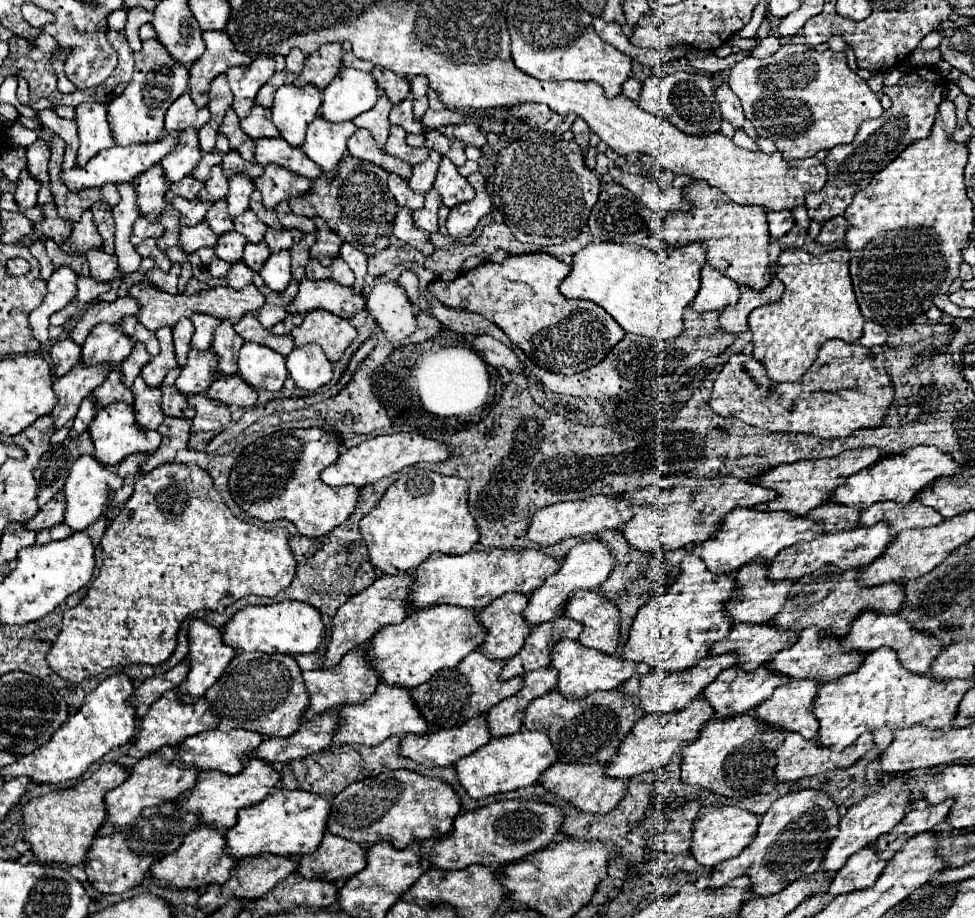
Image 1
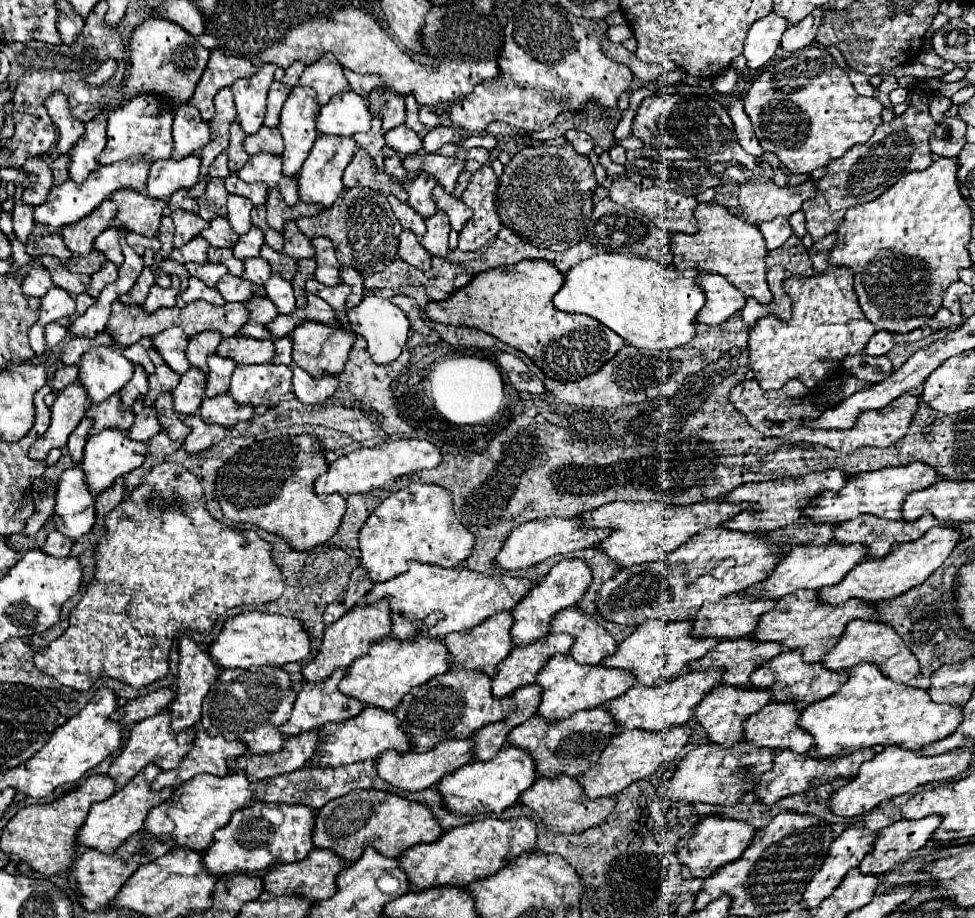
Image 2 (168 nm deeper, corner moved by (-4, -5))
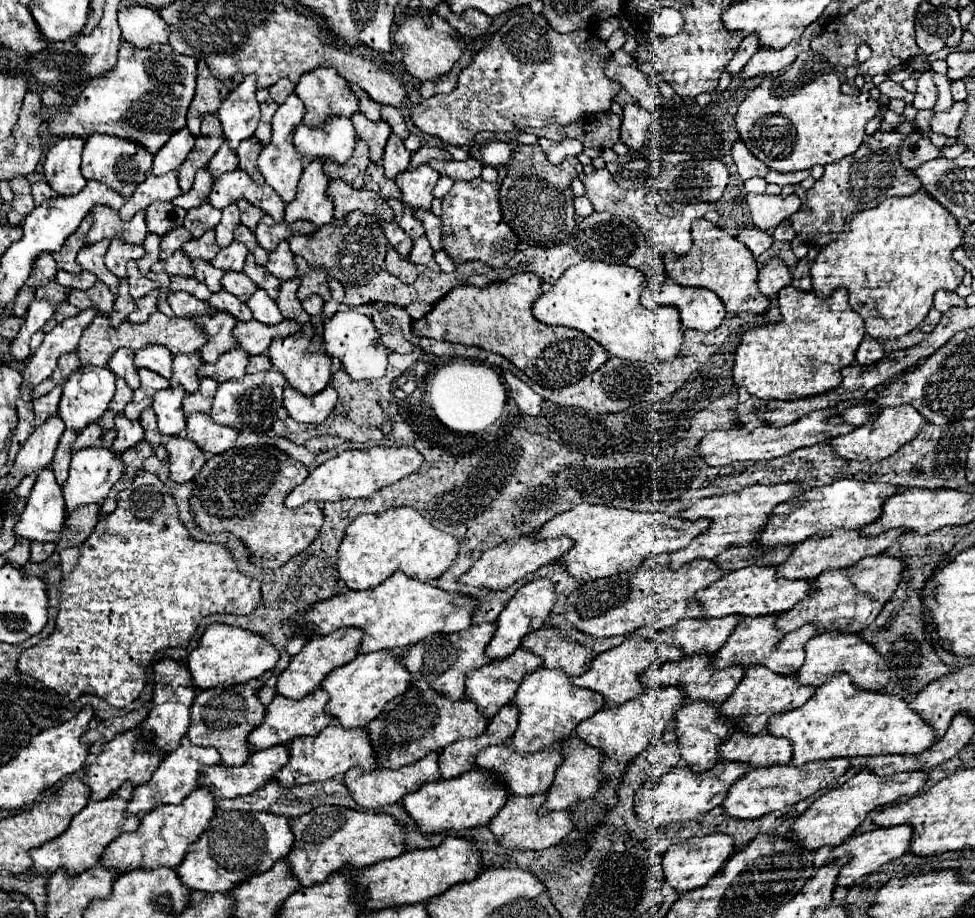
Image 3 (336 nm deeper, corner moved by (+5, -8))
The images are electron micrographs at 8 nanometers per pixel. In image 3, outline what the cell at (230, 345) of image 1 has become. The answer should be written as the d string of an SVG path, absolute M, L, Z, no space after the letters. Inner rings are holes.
M201 379L199 389L193 395L187 395L183 399L183 411L185 411L185 415L191 415L193 411L209 413L215 389L217 389L217 383L213 379Z

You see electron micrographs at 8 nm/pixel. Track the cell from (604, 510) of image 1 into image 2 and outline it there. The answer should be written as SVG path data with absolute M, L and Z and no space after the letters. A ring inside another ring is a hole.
M550 518L550 520L526 522L522 526L514 528L512 534L506 538L502 550L494 558L494 566L500 568L500 570L530 568L530 566L534 566L538 562L544 562L544 560L548 560L552 556L558 556L558 554L568 554L568 552L574 552L574 550L598 546L604 538L606 538L606 528L604 530L582 528L580 518Z

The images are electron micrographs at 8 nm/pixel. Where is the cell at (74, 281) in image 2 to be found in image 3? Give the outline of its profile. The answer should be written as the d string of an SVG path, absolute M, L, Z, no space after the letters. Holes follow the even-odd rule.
M51 279L45 287L37 287L37 299L47 299L55 305L67 301L67 295L69 295L69 291L65 287L61 287L55 279Z

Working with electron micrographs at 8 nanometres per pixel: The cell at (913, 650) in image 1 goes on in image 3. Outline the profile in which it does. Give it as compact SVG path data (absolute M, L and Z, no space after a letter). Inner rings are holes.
M841 631L821 633L821 635L807 641L805 655L807 657L805 657L803 667L797 671L797 679L803 685L819 687L841 671L849 673L849 677L853 679L853 683L857 687L869 689L869 691L881 691L885 687L885 683L889 681L889 667L881 659L881 653L871 643L865 643L859 637L859 633L849 633L849 635L841 635Z

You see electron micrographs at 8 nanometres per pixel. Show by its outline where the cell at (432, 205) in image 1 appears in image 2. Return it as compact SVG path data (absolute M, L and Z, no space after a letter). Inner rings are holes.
M436 212L430 220L426 220L426 236L422 238L422 246L428 254L438 256L438 258L446 258L448 254L448 232L450 232L450 222L446 220L446 216L442 216L442 212Z

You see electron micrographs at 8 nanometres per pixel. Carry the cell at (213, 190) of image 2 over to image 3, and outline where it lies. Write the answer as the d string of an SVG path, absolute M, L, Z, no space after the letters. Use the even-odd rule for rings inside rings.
M205 201L205 205L187 211L187 217L185 217L183 227L185 227L193 237L201 237L205 231L215 229L219 221L221 221L221 209L213 207L209 201Z

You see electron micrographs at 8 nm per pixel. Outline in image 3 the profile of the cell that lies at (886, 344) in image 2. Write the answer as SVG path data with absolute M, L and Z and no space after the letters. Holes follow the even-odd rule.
M865 335L865 339L861 341L861 345L859 345L859 349L857 349L857 357L855 357L857 363L859 363L859 365L871 365L871 363L881 361L883 357L885 357L883 345L881 345L877 339Z

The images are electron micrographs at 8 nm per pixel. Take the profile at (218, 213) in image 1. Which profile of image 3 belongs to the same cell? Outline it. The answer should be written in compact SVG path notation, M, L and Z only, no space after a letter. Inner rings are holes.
M205 231L199 239L189 239L183 247L181 247L191 259L205 259L205 261L211 261L217 253L219 253L219 247L217 247L217 239L215 239L215 231Z

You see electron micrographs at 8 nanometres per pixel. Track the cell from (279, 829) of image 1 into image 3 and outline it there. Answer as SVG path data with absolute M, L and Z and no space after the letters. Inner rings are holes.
M223 811L215 815L209 823L209 829L203 831L197 843L189 847L183 863L177 867L181 881L193 891L231 891L235 885L243 883L255 873L269 871L275 861L285 859L293 849L295 837L291 833L289 819L269 813L241 813L241 811Z

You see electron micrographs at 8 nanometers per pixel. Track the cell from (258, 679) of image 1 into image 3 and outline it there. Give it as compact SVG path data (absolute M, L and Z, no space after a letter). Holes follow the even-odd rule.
M243 683L241 687L211 687L199 691L191 707L191 727L187 737L195 745L211 745L221 753L221 761L229 767L245 763L253 749L249 747L249 733L263 723L267 707L259 699L259 689Z

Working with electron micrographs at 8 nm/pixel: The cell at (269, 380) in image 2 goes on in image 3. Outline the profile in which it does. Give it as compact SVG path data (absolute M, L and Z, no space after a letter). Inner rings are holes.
M275 369L261 371L255 375L245 375L241 379L229 379L217 387L213 409L209 415L219 425L231 425L239 431L263 433L273 425L277 417L277 409L283 405L283 397L281 397L283 389L285 389L285 377Z

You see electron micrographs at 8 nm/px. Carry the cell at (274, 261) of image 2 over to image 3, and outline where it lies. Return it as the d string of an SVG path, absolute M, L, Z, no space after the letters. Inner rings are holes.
M247 255L247 261L245 261L243 271L245 271L245 275L251 277L261 289L265 289L271 299L277 299L277 291L279 291L281 281L279 281L275 275L271 275L265 267L257 265L255 259L253 259L253 255Z

